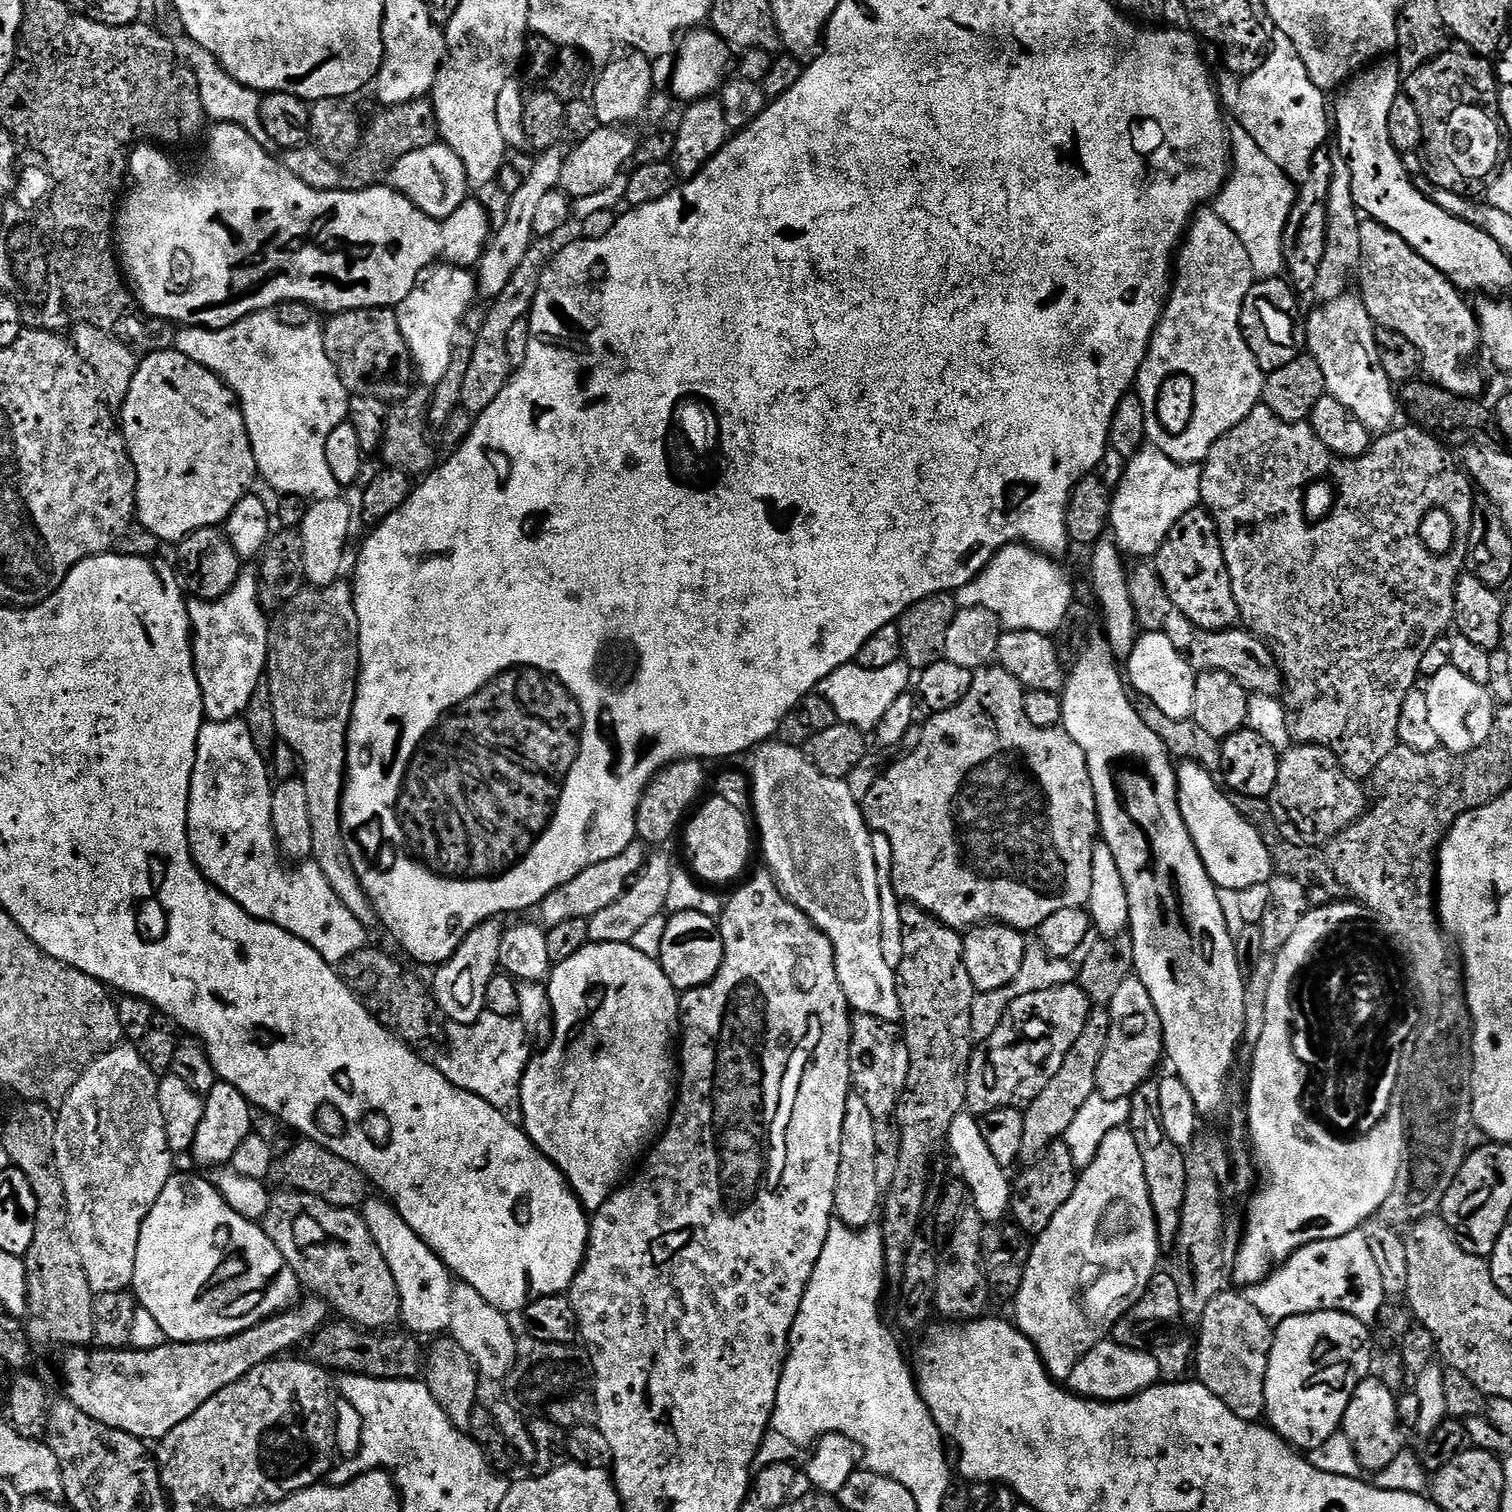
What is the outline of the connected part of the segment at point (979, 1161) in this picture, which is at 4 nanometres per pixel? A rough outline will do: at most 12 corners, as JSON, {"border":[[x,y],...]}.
{"border":[[956,1116],[946,1143],[971,1207],[988,1224],[1012,1206],[1013,1181],[979,1119]]}

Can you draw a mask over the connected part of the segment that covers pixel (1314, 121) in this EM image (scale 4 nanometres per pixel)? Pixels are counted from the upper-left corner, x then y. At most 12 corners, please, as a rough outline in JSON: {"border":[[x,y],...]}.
{"border":[[1278,30],[1234,118],[1301,184],[1330,136],[1325,91]]}

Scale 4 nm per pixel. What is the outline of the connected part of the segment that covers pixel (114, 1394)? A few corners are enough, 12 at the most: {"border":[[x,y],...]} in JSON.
{"border":[[319,1296],[225,1340],[69,1347],[63,1395],[163,1441],[329,1319]]}

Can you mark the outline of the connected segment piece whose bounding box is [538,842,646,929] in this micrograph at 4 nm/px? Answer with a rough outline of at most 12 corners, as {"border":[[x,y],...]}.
{"border":[[643,843],[592,864],[538,905],[545,929],[606,910],[646,863]]}

